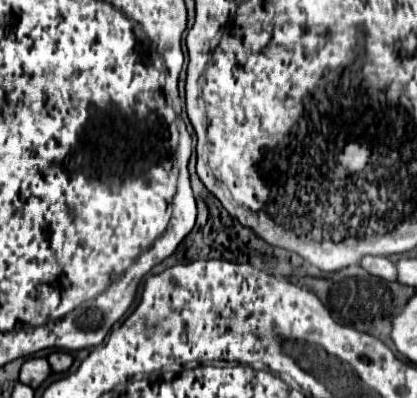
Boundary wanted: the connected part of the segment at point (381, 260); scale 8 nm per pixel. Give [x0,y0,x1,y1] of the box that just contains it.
[361,257,397,281]

